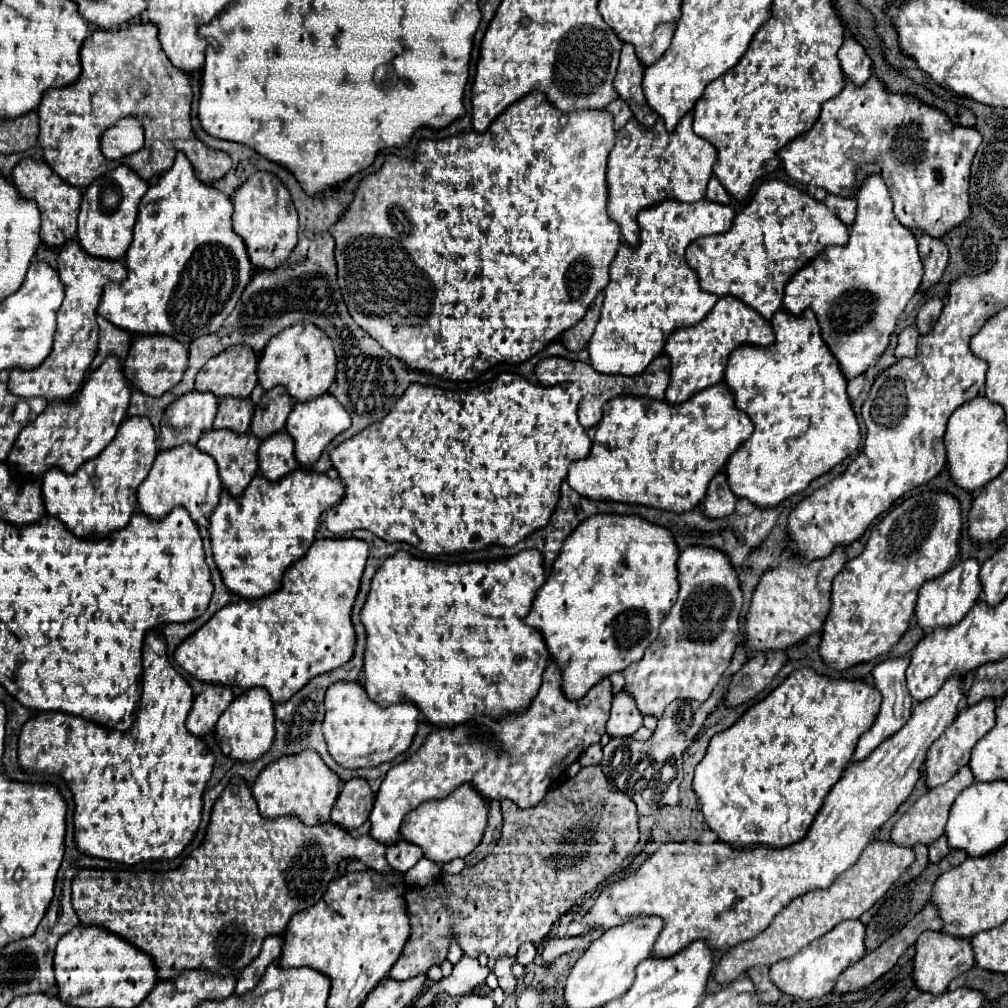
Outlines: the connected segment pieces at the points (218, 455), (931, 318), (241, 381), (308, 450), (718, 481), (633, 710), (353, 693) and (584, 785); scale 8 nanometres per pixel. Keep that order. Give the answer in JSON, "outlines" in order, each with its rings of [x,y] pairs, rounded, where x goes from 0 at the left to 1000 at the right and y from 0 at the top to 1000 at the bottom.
{"outlines":[[[[205,427],[195,444],[209,450],[217,462],[221,484],[237,492],[255,470],[255,442],[259,437],[249,431],[227,431],[227,427]]],[[[926,294],[922,296],[914,306],[912,306],[912,312],[910,312],[910,325],[912,325],[912,331],[920,331],[926,321],[930,319],[932,312],[934,312],[934,306],[936,306],[936,296],[932,294]]],[[[231,343],[219,351],[207,355],[207,359],[197,367],[193,377],[193,387],[211,389],[213,393],[235,393],[243,395],[255,381],[255,351],[247,343]]],[[[320,391],[320,395],[311,395],[311,399],[295,399],[291,409],[285,415],[283,427],[289,431],[293,438],[293,452],[299,460],[313,460],[320,448],[320,444],[340,427],[348,423],[348,413],[344,407],[334,399],[330,391]]],[[[717,468],[709,470],[707,476],[703,478],[703,486],[697,496],[697,508],[703,514],[719,514],[727,510],[729,500],[731,500],[731,492],[723,486],[721,472]]],[[[616,685],[608,690],[606,712],[602,714],[602,728],[606,730],[626,730],[638,718],[638,708],[632,706],[632,698],[624,692],[624,687]]],[[[332,677],[324,683],[320,728],[328,750],[342,762],[366,762],[388,756],[406,742],[414,726],[414,716],[416,702],[412,698],[394,696],[386,702],[374,700],[356,677]]],[[[594,760],[576,762],[572,770],[547,782],[545,788],[529,802],[519,804],[501,794],[497,796],[497,804],[497,831],[485,849],[467,861],[459,861],[455,867],[438,867],[428,879],[404,881],[402,893],[408,911],[408,929],[398,950],[386,964],[388,970],[404,972],[414,966],[422,966],[430,956],[438,956],[441,952],[447,935],[453,935],[467,950],[481,946],[485,952],[511,948],[517,935],[537,937],[547,919],[564,905],[576,889],[590,883],[600,871],[604,871],[634,835],[634,810],[630,798],[622,788],[612,784],[610,776],[600,772]]]]}

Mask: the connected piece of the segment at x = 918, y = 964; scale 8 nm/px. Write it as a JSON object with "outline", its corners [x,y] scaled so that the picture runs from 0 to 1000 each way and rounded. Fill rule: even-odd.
{"outline":[[[918,923],[910,931],[908,940],[910,940],[910,944],[908,944],[906,970],[908,970],[908,976],[916,984],[934,986],[934,984],[939,982],[939,978],[945,970],[949,970],[951,966],[955,966],[955,964],[959,964],[961,960],[967,958],[967,946],[963,942],[963,933],[961,931],[945,931],[943,927],[938,927],[938,925]]]}

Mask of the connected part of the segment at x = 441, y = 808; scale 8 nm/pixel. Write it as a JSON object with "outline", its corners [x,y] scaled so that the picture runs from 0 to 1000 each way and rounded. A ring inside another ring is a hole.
{"outline":[[[457,780],[449,788],[438,794],[424,794],[416,802],[408,804],[398,817],[398,831],[418,839],[422,851],[438,857],[447,855],[449,851],[461,851],[473,841],[483,821],[485,796],[471,788],[469,780]]]}

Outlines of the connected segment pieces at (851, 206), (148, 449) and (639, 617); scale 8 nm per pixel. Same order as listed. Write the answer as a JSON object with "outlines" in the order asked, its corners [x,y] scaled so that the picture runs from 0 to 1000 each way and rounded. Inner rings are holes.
{"outlines":[[[[822,192],[818,196],[818,202],[822,208],[826,208],[830,212],[830,216],[834,216],[834,220],[838,220],[840,224],[848,218],[848,206],[850,206],[850,200],[846,194],[842,196],[830,196],[828,192]]],[[[124,415],[116,433],[94,454],[86,456],[76,468],[66,470],[59,464],[49,464],[41,474],[43,498],[51,512],[64,518],[64,522],[78,534],[98,536],[114,526],[126,522],[136,504],[136,484],[150,466],[156,452],[154,427],[148,415]]],[[[584,512],[566,528],[566,532],[563,532],[559,546],[549,558],[543,577],[533,587],[521,617],[539,629],[547,653],[559,667],[559,685],[564,694],[578,692],[598,671],[620,665],[626,657],[632,657],[640,643],[652,633],[654,621],[674,589],[674,550],[672,538],[660,522],[648,522],[646,518],[640,518],[640,514],[632,512]]]]}

